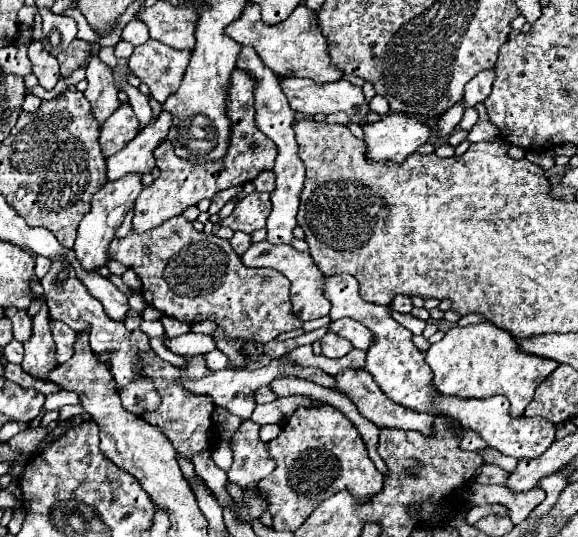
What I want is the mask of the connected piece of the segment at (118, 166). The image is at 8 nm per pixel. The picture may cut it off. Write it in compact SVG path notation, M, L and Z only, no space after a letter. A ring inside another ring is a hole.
M162 110L154 124L148 124L128 146L124 146L114 156L106 158L108 166L108 182L120 180L126 174L148 174L152 172L154 164L154 148L168 136L168 128L172 124L172 114Z

